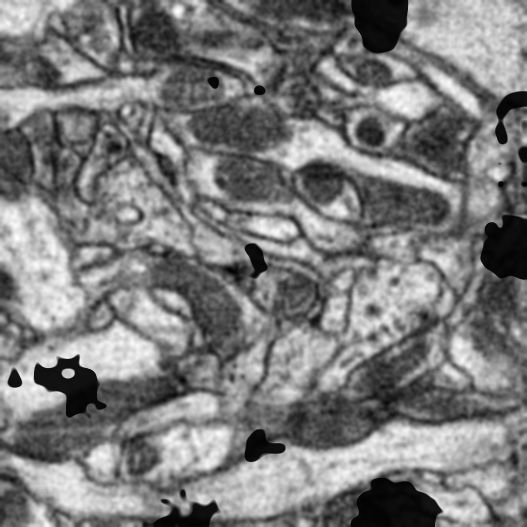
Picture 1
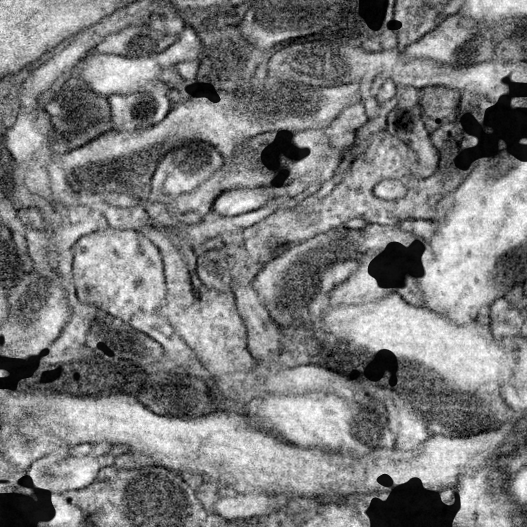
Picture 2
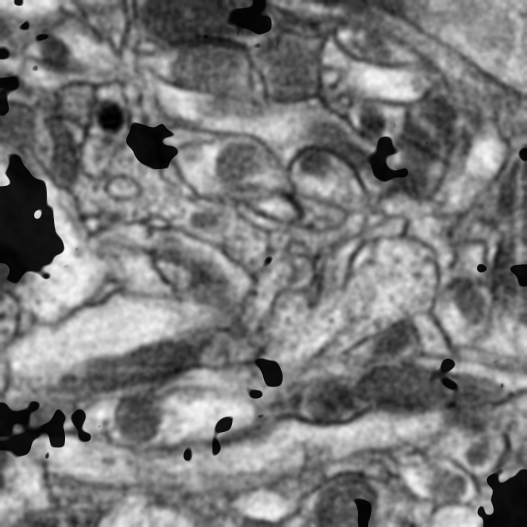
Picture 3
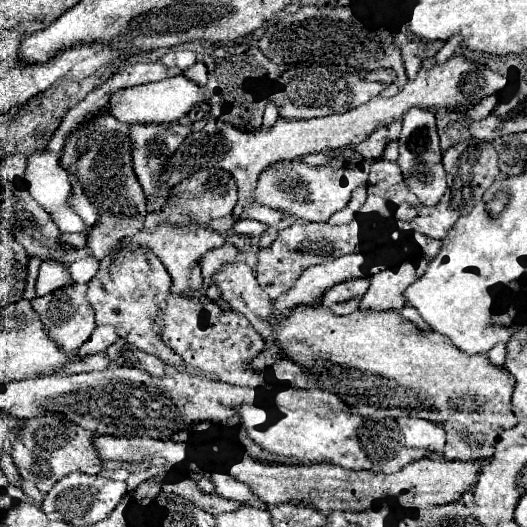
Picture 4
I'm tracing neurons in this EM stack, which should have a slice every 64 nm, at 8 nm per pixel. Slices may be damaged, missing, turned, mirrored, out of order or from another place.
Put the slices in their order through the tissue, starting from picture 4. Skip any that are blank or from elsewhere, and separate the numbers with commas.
4, 3, 2, 1

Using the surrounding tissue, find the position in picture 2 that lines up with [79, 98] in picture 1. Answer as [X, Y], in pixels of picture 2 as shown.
[435, 74]

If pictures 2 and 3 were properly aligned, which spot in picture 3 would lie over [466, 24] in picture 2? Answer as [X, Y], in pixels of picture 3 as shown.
[53, 20]

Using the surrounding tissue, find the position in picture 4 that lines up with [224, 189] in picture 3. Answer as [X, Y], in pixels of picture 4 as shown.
[302, 212]

